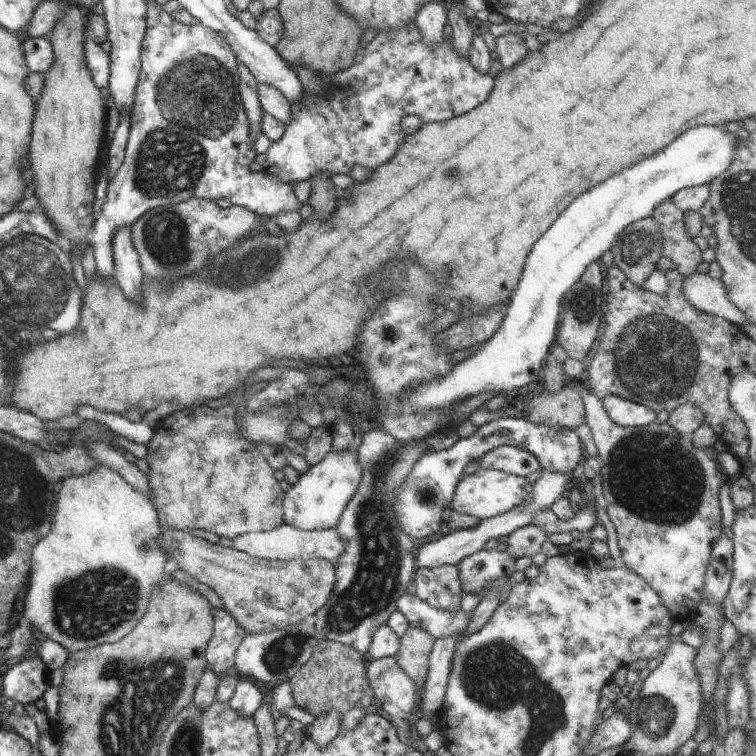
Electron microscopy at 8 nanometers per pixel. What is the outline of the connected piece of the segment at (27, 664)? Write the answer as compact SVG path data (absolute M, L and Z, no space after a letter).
M40 656L23 658L2 676L2 695L20 704L34 704L48 690L46 664Z

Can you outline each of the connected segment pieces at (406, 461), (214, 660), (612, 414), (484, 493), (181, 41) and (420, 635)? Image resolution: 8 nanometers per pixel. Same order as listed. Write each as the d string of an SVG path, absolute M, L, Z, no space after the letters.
M365 425L362 443L357 449L362 468L360 484L336 526L344 540L344 554L340 554L335 564L336 584L328 602L315 612L314 626L321 637L365 653L374 631L387 624L389 616L397 609L396 601L406 591L416 571L414 540L402 532L394 508L398 488L424 454L446 450L460 439L456 431L444 430L428 436L424 442L402 444L380 427Z
M212 607L214 630L205 657L207 669L219 676L230 674L235 669L235 654L240 642L247 635L236 619L224 608Z
M605 396L601 402L614 425L622 428L644 427L656 420L657 413L652 408L626 400L622 396Z
M479 468L473 474L462 477L456 485L450 508L458 514L468 514L484 520L498 516L520 506L526 498L532 496L532 486L526 478L514 476L499 470Z
M174 21L170 26L160 22L145 30L126 156L120 170L107 184L106 200L92 231L95 274L104 280L114 274L112 238L115 238L115 231L124 226L132 227L144 212L152 208L177 205L192 197L211 201L228 198L233 205L248 208L259 217L274 219L281 212L298 210L302 206L290 183L280 182L263 170L250 170L250 162L255 160L258 153L250 140L250 122L242 106L237 69L239 63L228 40L200 22L186 25Z
M409 626L406 634L401 637L400 648L396 653L396 662L410 676L414 682L418 694L422 694L428 666L430 664L429 654L436 639L430 636L426 630L418 626Z

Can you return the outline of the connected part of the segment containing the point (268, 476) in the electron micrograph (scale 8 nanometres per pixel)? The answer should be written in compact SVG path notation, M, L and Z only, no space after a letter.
M230 403L227 406L222 405L220 408L212 409L207 404L192 405L190 407L180 407L173 414L169 414L156 425L154 436L152 440L147 444L147 455L145 457L148 462L148 482L150 482L150 488L152 488L152 504L157 512L157 519L160 523L162 530L187 531L190 532L194 528L202 528L212 532L224 541L231 541L238 536L242 536L244 533L251 533L256 531L269 531L274 528L278 528L283 523L283 500L285 493L280 489L280 474L275 472L268 461L266 460L266 454L257 449L253 444L250 444L238 430L237 422L235 421L236 403Z

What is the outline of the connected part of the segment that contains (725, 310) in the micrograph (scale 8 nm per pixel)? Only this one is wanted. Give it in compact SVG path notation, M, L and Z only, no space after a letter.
M696 272L684 279L682 290L696 310L722 317L738 327L746 324L746 316L728 300L721 279Z

